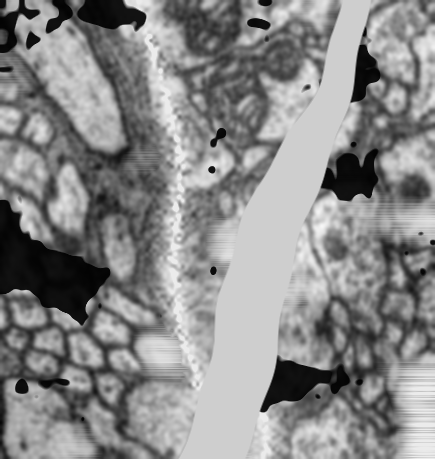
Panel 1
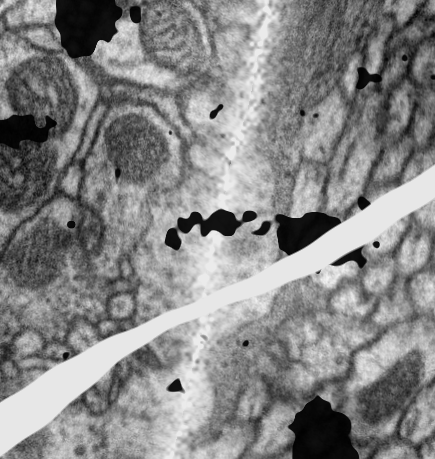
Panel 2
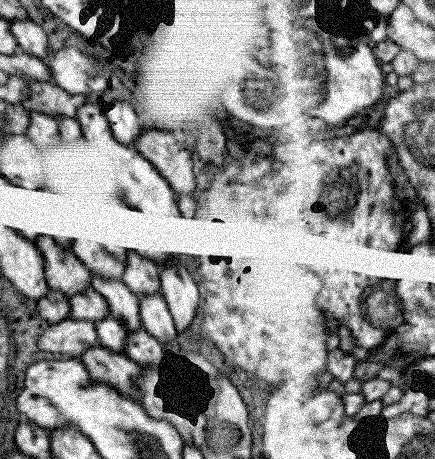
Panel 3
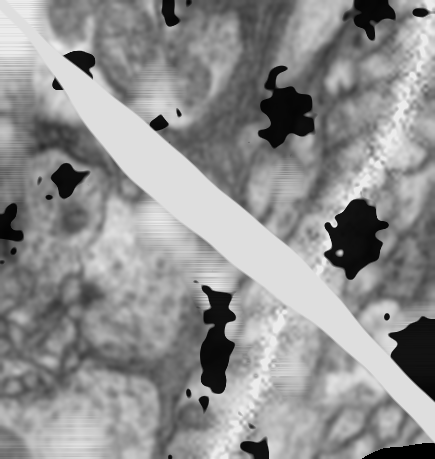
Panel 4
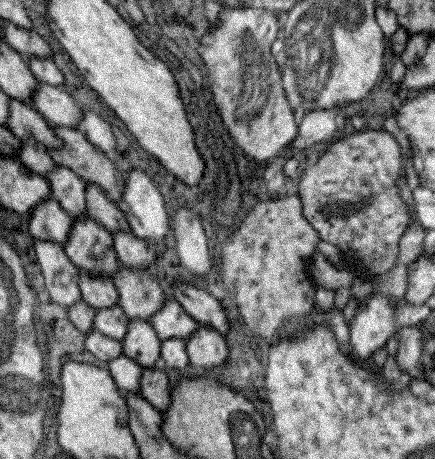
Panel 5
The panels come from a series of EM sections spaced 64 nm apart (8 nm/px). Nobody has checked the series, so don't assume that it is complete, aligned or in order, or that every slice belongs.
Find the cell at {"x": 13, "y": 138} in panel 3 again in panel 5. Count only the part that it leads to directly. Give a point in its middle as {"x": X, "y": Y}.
{"x": 49, "y": 221}

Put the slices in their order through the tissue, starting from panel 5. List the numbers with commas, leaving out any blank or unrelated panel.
5, 1, 4, 3, 2

